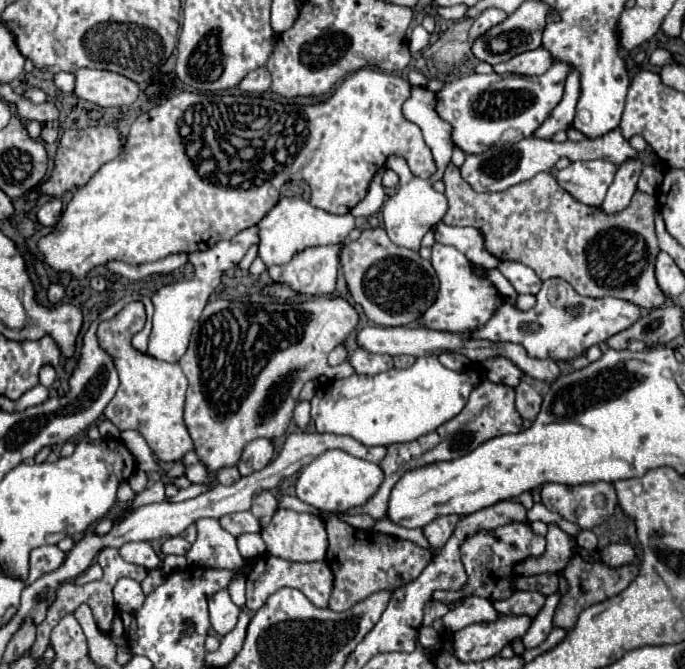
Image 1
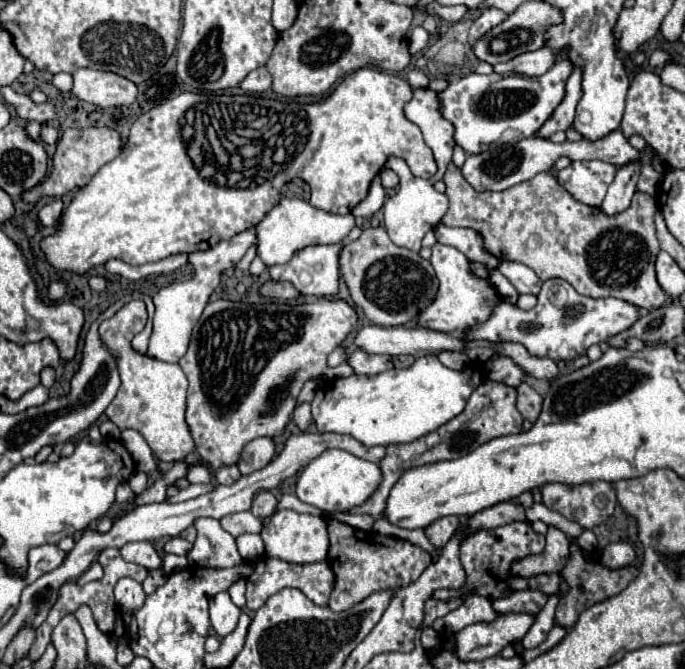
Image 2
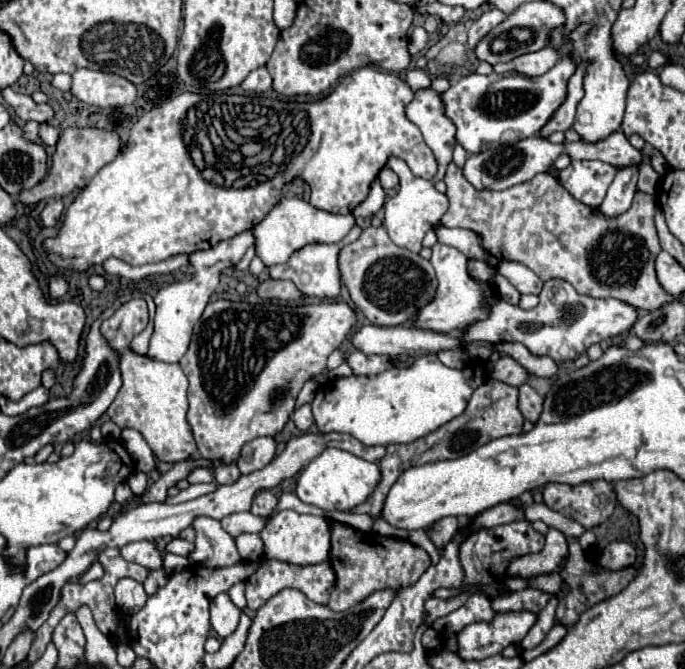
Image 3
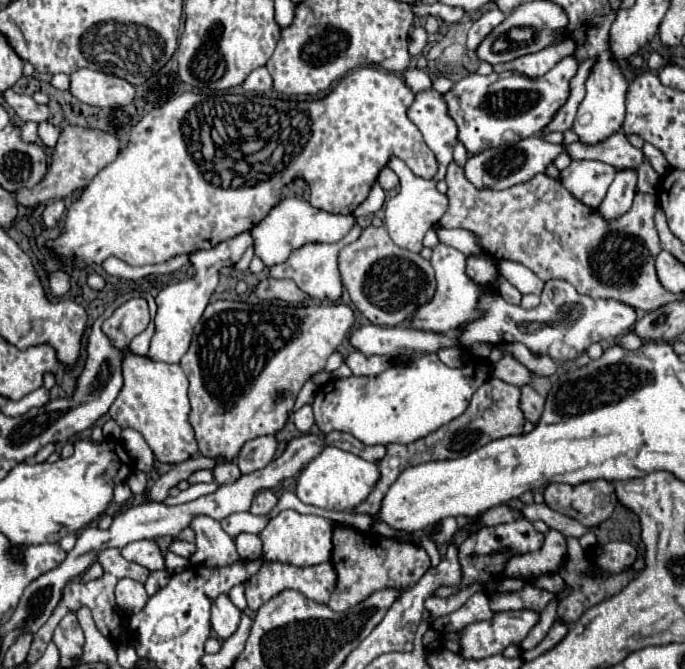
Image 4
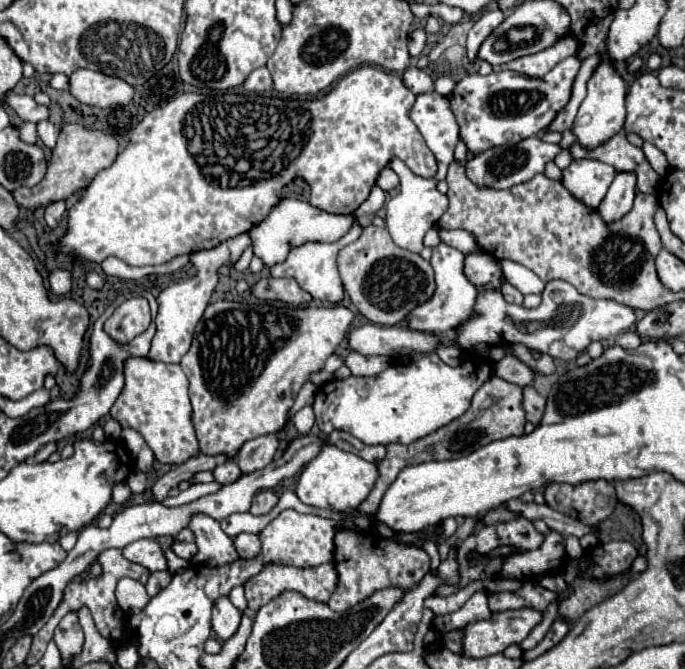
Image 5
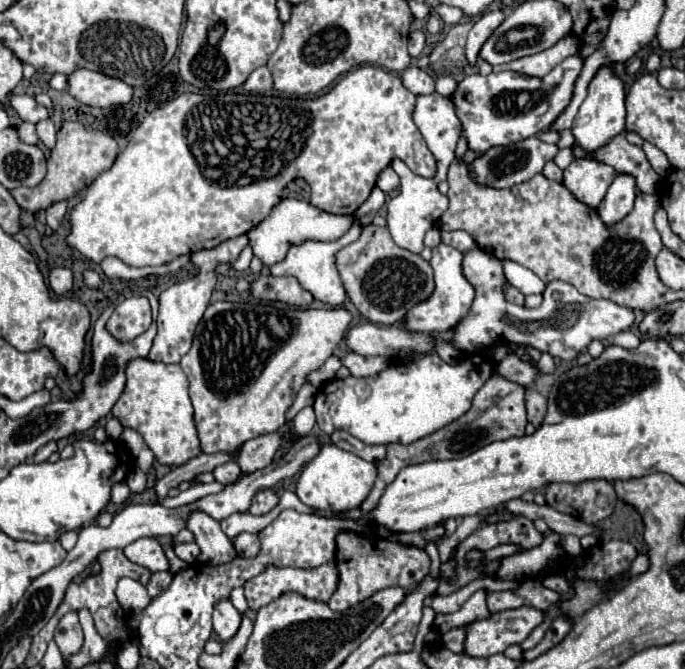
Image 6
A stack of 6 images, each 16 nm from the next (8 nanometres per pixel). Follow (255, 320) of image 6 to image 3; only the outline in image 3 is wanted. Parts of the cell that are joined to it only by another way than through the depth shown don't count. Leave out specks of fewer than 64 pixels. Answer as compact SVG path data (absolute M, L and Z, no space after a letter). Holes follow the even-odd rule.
M322 300L318 304L300 306L278 302L210 302L194 328L188 352L180 360L180 366L190 380L188 422L192 426L200 456L210 458L214 466L218 466L218 462L228 464L238 458L246 442L258 436L276 436L286 426L304 382L326 372L328 354L342 344L354 322L356 314L344 302Z

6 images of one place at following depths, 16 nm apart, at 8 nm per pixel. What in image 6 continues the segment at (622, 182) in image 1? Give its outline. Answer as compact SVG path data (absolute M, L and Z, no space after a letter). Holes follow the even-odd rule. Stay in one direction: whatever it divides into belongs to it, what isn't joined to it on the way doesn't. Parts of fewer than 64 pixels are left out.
M618 174L610 184L604 200L596 208L604 226L612 228L620 220L624 220L634 208L634 198L636 198L636 182L632 180L632 176Z

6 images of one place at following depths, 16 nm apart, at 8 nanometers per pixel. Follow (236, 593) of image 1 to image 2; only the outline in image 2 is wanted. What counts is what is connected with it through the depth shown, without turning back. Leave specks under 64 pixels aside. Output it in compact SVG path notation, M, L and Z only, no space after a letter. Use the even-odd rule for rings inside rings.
M244 580L232 584L232 588L230 588L228 594L230 594L232 602L234 602L238 608L244 608L244 606L246 606L246 598L244 598Z

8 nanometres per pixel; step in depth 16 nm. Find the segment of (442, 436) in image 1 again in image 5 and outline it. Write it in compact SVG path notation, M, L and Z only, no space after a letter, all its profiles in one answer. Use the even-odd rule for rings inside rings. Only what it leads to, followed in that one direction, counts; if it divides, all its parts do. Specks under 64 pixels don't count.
M492 376L472 398L472 406L468 408L466 414L450 422L448 426L436 430L434 434L420 438L408 446L404 444L388 444L386 458L378 462L378 480L370 492L370 496L360 504L360 512L372 514L386 488L396 480L398 472L406 466L412 464L422 464L428 460L450 460L450 458L460 458L472 454L476 448L482 448L484 444L490 444L492 440L504 440L508 436L522 436L524 434L524 404L522 404L522 386L518 384L508 384L506 380L500 380L498 376Z

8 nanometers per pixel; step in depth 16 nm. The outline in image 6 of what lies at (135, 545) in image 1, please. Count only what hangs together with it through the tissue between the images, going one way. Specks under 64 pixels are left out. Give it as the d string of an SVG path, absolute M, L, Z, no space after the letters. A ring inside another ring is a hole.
M140 538L124 548L124 554L128 560L134 564L140 564L148 568L150 572L160 572L160 570L170 570L170 562L164 554L162 544L156 538Z

